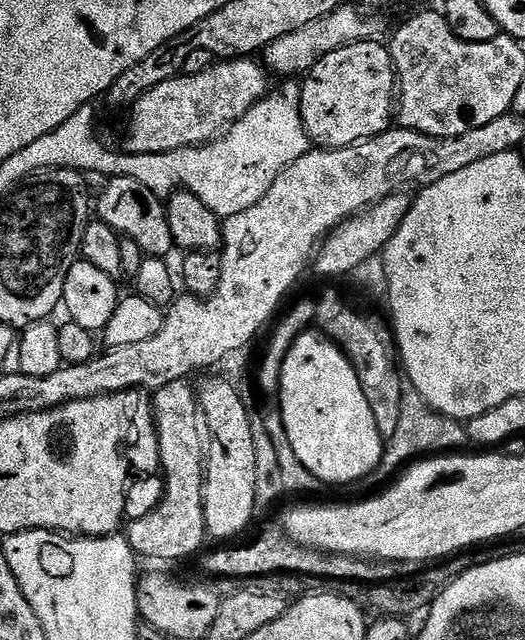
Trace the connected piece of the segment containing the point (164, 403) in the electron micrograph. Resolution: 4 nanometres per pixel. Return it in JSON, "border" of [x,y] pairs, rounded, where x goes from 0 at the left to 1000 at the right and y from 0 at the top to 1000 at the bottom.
{"border":[[[356,594],[324,597],[291,616],[295,672],[303,684],[303,727],[316,759],[310,784],[303,792],[286,800],[284,806],[251,814],[240,823],[242,848],[267,873],[297,872],[303,878],[341,878],[362,866],[377,867],[389,858],[387,841],[396,839],[387,792],[390,684],[383,677],[375,609],[360,598]]]}

